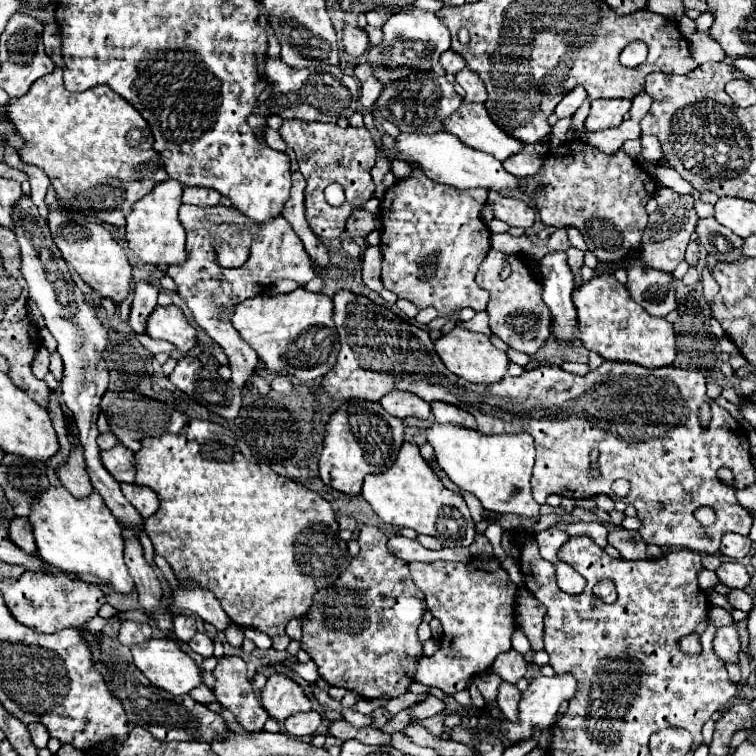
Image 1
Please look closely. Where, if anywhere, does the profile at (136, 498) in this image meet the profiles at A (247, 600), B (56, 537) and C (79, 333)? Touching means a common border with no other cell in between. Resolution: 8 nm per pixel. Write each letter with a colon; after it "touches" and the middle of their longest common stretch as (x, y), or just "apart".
A: touches (155, 494)
B: apart
C: touches (129, 501)

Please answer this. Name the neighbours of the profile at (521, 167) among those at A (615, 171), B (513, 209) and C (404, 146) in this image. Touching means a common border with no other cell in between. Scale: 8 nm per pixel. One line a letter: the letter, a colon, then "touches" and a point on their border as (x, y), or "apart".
A: touches (539, 167)
B: apart
C: touches (509, 171)

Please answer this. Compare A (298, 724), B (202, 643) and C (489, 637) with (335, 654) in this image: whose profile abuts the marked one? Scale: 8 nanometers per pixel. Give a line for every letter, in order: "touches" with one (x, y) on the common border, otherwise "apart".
A: apart
B: apart
C: touches (417, 586)

